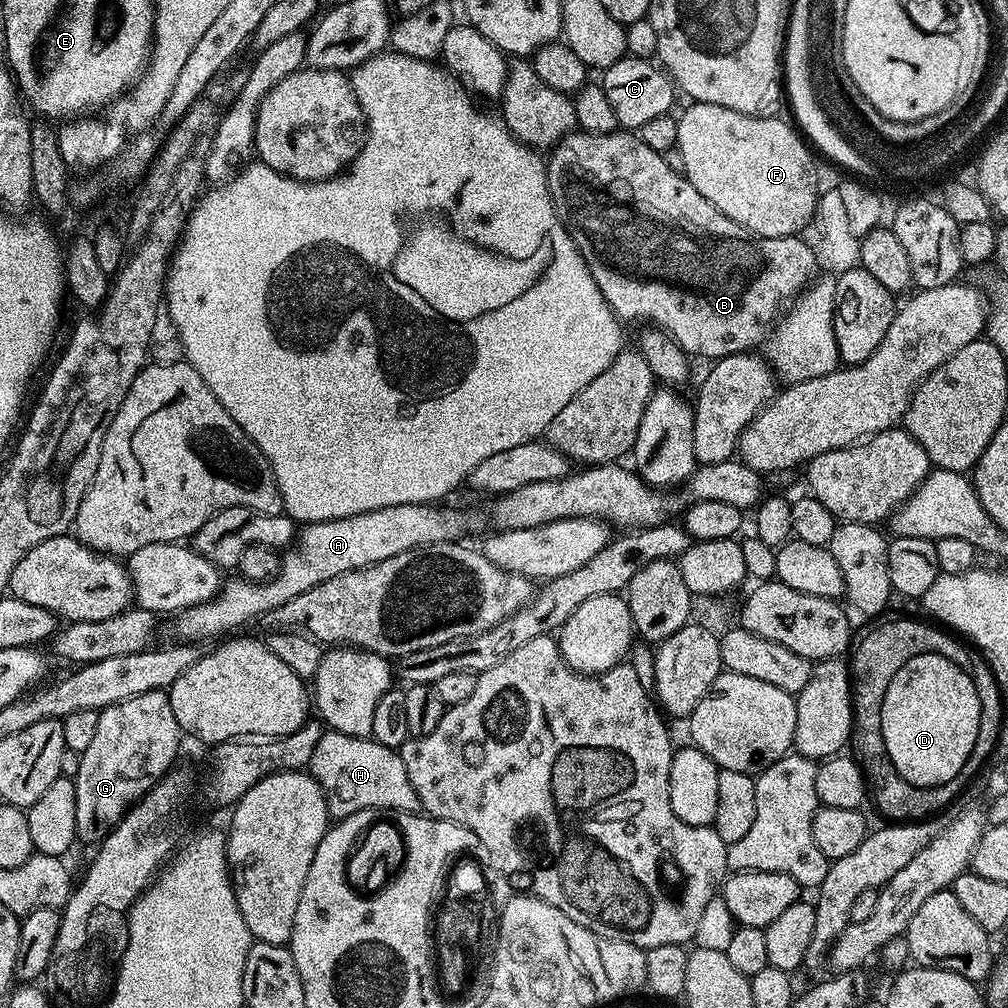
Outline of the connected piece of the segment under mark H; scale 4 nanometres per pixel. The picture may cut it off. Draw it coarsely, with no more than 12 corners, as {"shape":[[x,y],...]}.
{"shape":[[325,730],[310,774],[329,817],[421,811],[399,751]]}

